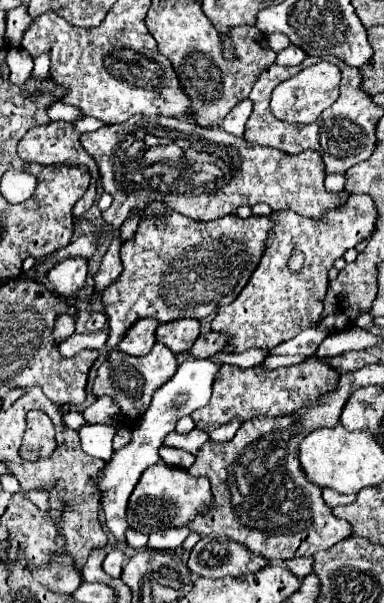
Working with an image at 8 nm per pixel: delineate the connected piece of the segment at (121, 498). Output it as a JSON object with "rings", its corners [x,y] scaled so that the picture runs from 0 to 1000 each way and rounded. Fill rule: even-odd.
{"rings":[[[500,594],[500,597],[474,600],[464,607],[464,617],[453,620],[453,627],[438,630],[438,637],[427,637],[422,643],[406,647],[406,657],[396,660],[396,670],[391,670],[385,683],[344,710],[344,733],[333,740],[323,740],[318,746],[297,750],[292,763],[276,769],[276,776],[271,776],[266,789],[260,789],[266,842],[271,842],[271,856],[276,856],[276,872],[302,889],[302,896],[328,899],[328,879],[333,879],[333,869],[323,862],[328,833],[333,833],[333,823],[344,819],[349,806],[365,796],[365,786],[385,773],[396,773],[396,769],[406,769],[417,763],[411,743],[417,743],[427,723],[453,713],[458,700],[474,690],[500,687],[510,677],[526,677],[526,673],[542,670],[563,617],[568,617],[568,604],[557,597],[547,597],[547,594],[536,594],[536,597],[505,597]]]}

